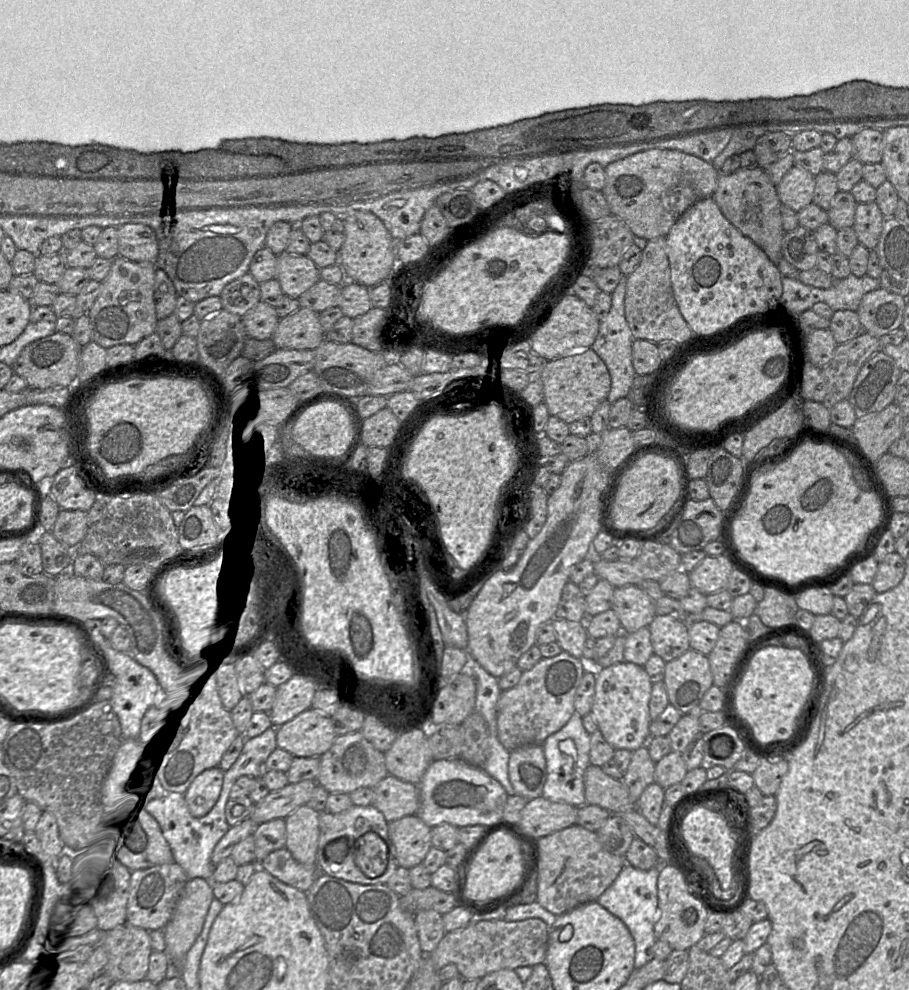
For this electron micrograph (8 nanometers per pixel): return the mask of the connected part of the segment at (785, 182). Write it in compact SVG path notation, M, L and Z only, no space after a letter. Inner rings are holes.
M794 165L777 185L783 205L801 211L814 200L815 176L801 166Z

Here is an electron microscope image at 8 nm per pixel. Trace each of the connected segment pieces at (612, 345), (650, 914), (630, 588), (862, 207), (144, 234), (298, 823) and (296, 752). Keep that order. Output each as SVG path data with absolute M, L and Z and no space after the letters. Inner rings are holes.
M622 274L620 281L611 293L611 308L606 317L600 321L597 337L590 347L605 363L610 379L610 391L607 396L609 403L614 403L620 398L627 396L636 372L632 363L632 332L625 317L624 300L626 294L627 276Z
M625 864L614 882L599 896L597 902L618 917L629 929L635 941L634 967L640 968L650 960L650 949L656 941L654 925L658 921L657 881L660 867L640 870Z
M635 584L615 587L612 609L618 615L624 634L648 627L656 615L655 601Z
M876 202L859 203L853 225L859 244L869 250L875 249L880 240L885 219Z
M126 224L116 230L118 256L137 263L156 265L159 255L158 245L148 227Z
M301 805L285 818L285 847L302 864L316 864L319 839L319 812Z
M307 709L276 729L277 748L293 757L320 757L337 737L330 716Z

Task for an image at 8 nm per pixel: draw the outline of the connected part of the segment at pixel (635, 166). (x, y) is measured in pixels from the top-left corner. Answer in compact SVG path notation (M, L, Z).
M670 149L631 154L609 163L601 190L612 215L621 218L636 237L666 237L677 220L697 201L712 197L720 170L696 156Z

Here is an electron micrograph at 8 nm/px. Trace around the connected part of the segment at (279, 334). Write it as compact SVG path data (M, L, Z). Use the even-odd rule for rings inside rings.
M305 307L280 318L272 340L276 348L316 349L325 339L319 313Z

